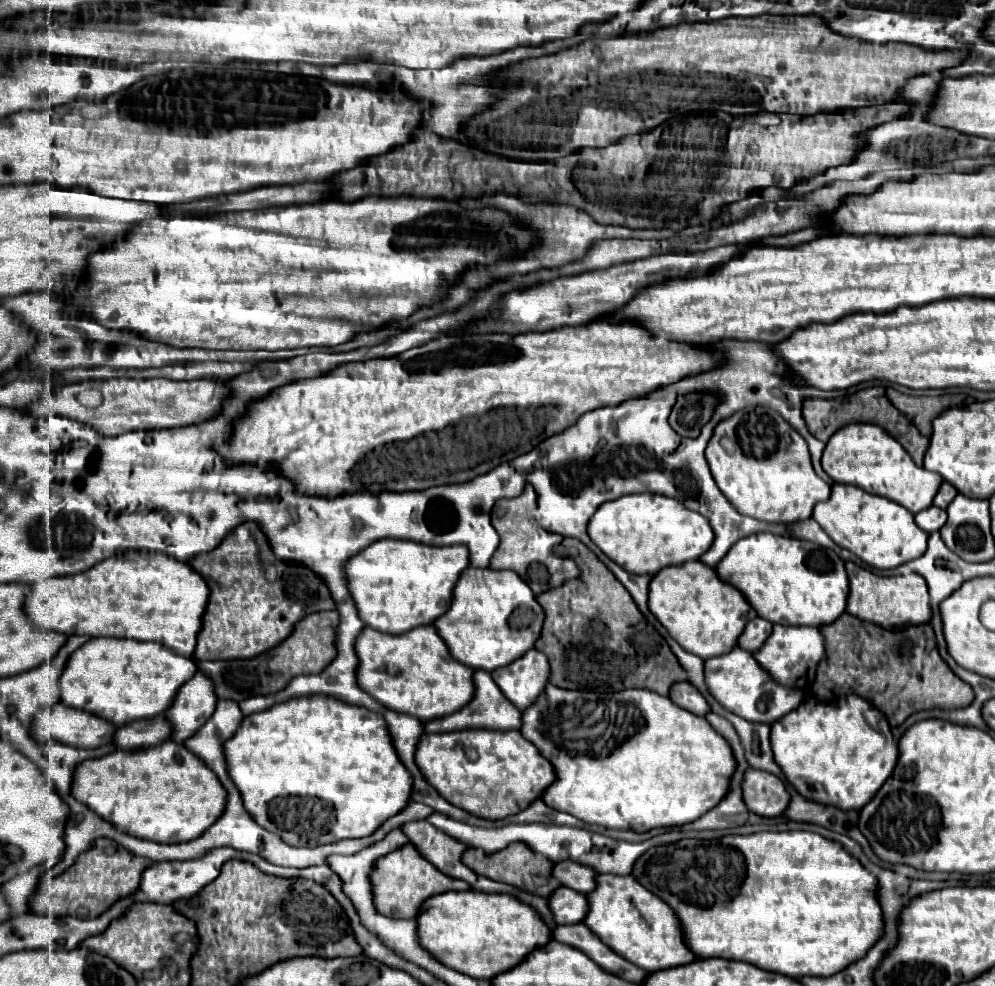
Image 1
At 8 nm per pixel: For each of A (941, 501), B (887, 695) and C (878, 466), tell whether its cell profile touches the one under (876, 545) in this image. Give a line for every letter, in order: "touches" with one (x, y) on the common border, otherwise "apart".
A: apart
B: apart
C: touches (877, 495)

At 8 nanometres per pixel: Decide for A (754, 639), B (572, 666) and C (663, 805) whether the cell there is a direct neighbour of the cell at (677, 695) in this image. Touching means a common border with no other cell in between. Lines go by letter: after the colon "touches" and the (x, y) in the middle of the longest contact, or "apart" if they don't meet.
A: apart
B: touches (673, 683)
C: touches (684, 708)

